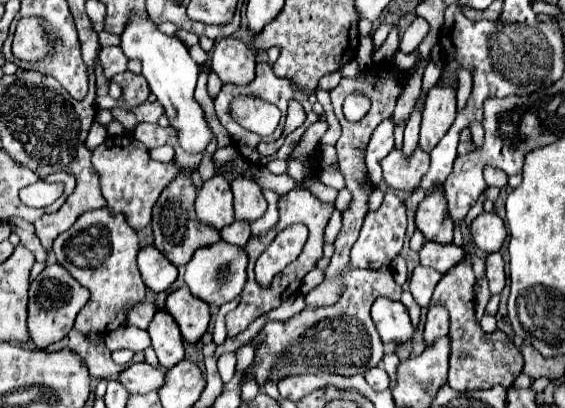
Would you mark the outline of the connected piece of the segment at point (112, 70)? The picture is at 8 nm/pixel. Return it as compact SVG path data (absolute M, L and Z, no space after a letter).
M108 46L108 48L100 50L100 62L102 62L106 78L112 78L114 74L120 74L126 70L128 58L124 56L120 46Z

